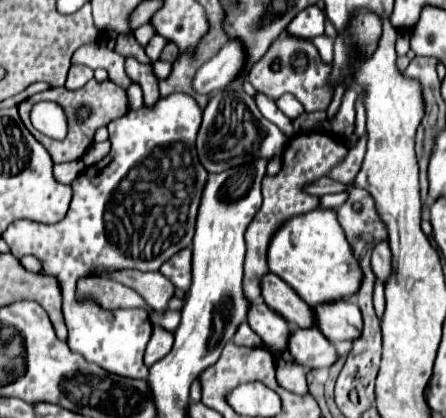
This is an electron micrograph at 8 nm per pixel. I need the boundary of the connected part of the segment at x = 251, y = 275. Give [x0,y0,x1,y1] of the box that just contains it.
[243,133,347,303]

